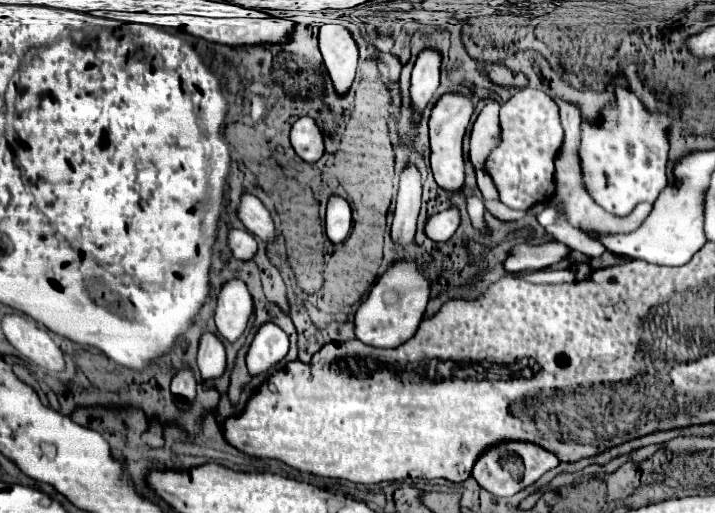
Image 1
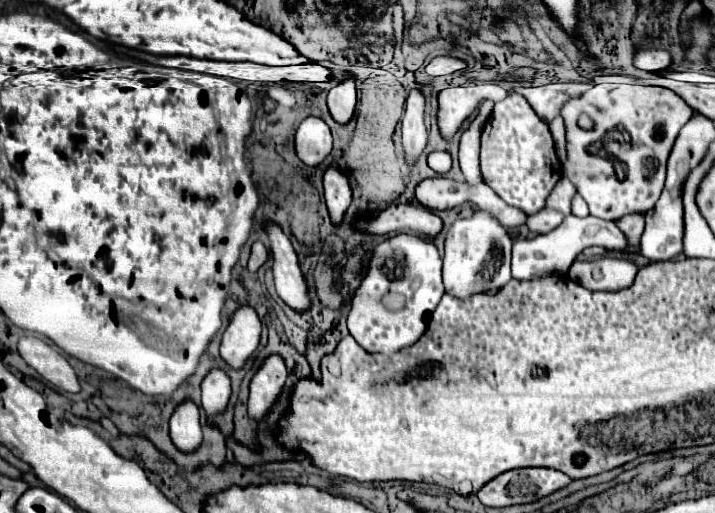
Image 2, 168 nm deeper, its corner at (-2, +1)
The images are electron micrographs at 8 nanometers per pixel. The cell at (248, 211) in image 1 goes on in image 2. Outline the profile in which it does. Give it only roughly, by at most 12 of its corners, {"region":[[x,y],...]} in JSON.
{"region":[[266,225],[278,297],[296,313],[310,309],[296,251],[278,225]]}

